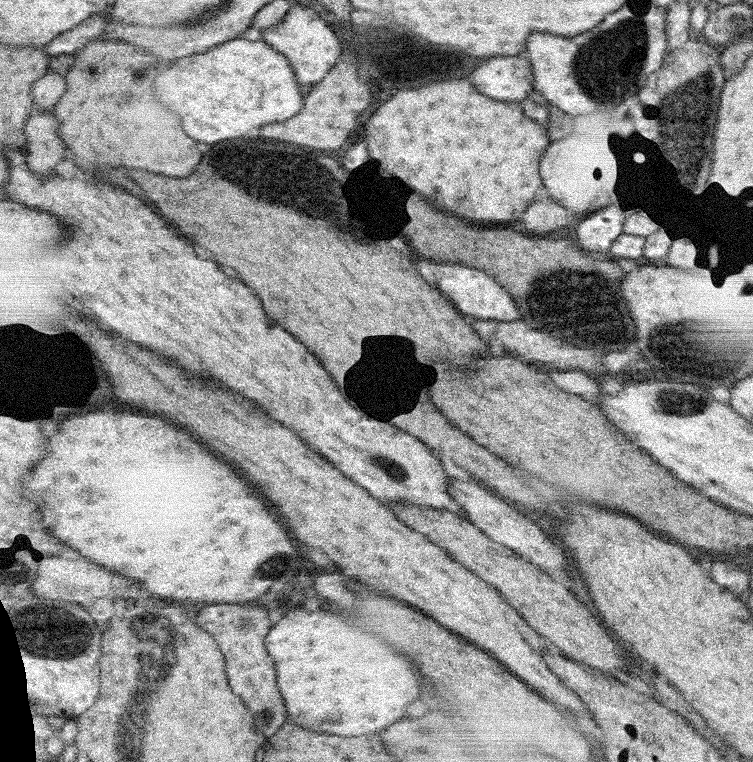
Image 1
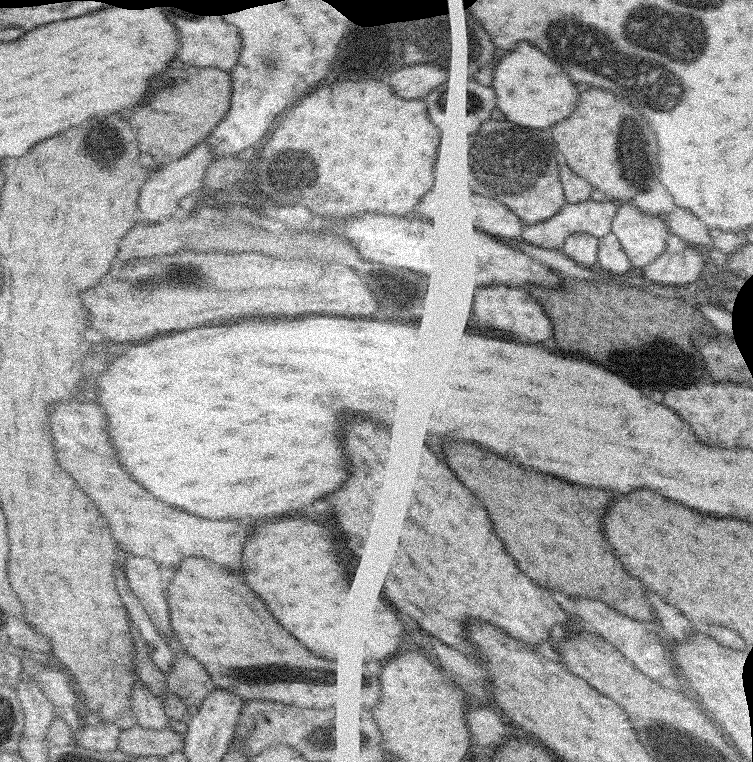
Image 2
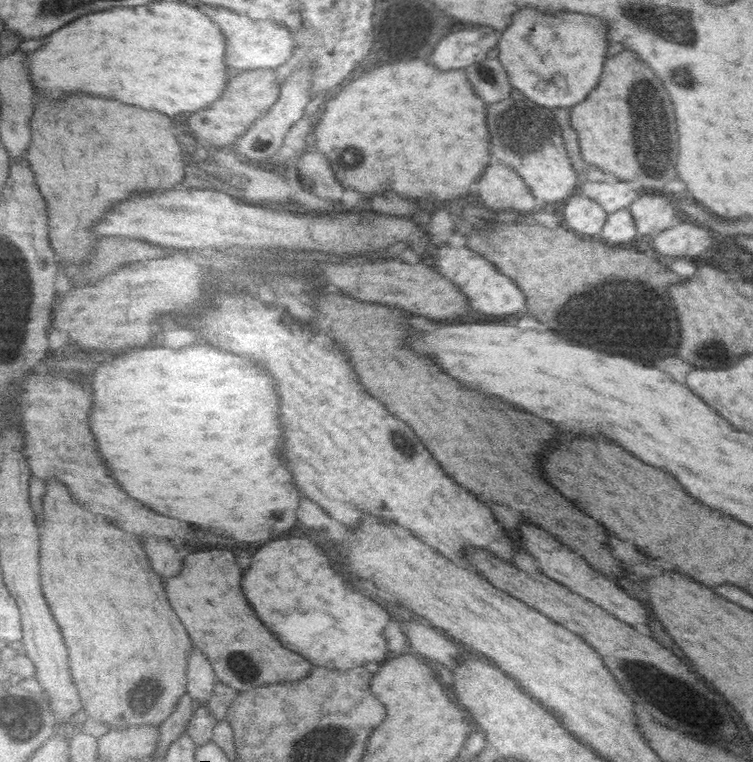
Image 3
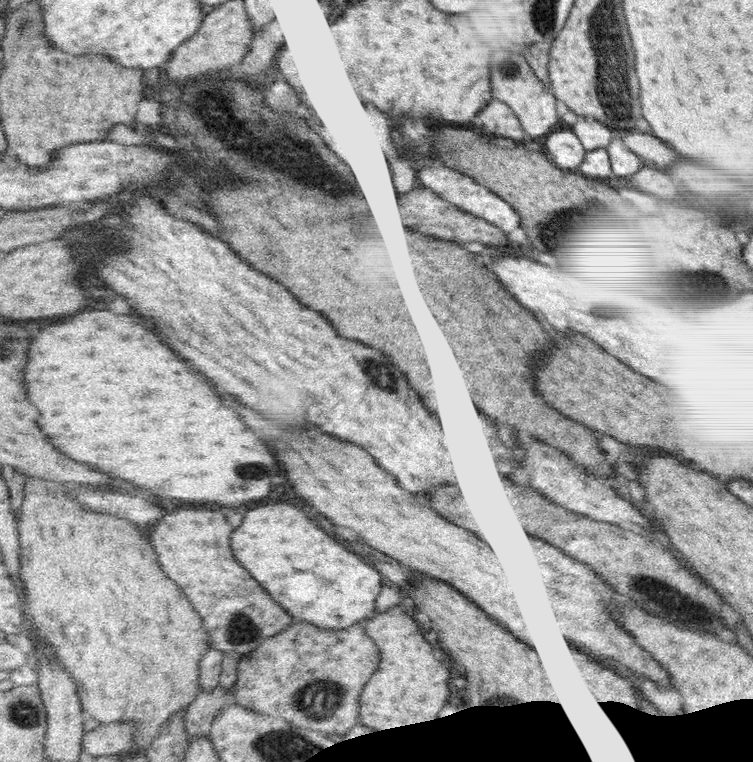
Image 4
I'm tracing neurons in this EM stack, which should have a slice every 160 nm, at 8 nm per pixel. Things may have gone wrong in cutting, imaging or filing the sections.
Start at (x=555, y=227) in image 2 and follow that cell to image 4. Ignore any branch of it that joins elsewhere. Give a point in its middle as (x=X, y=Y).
(x=592, y=133)

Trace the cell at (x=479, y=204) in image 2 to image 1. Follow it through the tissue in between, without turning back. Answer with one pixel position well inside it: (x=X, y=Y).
(x=544, y=216)

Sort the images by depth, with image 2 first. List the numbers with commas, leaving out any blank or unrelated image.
2, 3, 4, 1

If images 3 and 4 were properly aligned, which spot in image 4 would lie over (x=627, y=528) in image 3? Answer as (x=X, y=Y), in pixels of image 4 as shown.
(x=651, y=448)

